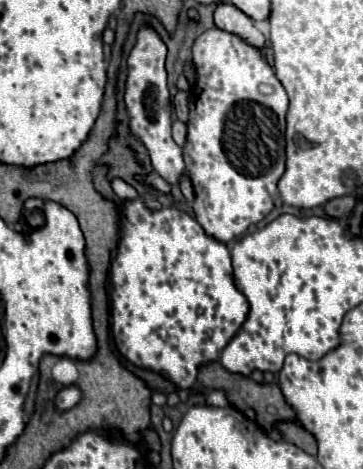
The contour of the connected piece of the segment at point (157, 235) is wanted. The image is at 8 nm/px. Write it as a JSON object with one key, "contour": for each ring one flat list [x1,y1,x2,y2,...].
{"contour":[[141,199,125,201,111,281,117,349,131,363,163,373,179,387,181,402,187,401,199,365,215,361,247,319,247,299,231,279,227,245,207,237,199,223,179,209,149,211]]}

